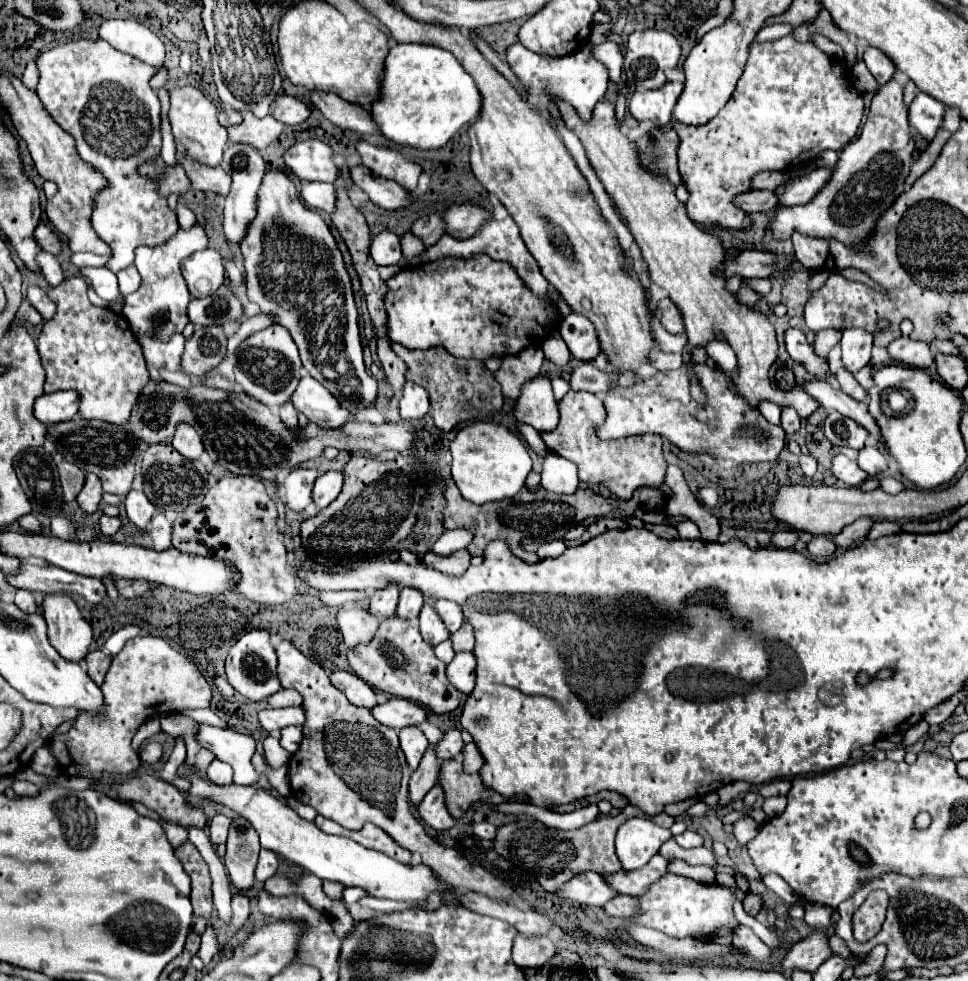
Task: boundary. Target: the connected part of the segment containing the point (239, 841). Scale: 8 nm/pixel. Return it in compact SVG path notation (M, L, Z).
M236 817L230 827L224 861L226 861L228 879L238 893L244 893L254 887L256 883L254 869L258 853L260 853L260 843L256 839L256 831L252 831L248 821Z

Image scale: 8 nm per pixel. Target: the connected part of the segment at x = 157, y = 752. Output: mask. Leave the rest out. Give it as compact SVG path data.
M150 741L150 743L146 743L142 749L140 749L140 759L144 761L144 763L158 763L160 759L162 759L162 745L160 743L156 743L156 741Z

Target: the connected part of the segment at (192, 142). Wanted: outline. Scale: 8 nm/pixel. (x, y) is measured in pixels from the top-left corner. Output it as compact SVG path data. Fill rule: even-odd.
M190 85L172 89L168 117L172 123L174 139L184 143L188 147L190 155L194 155L200 163L206 163L212 167L220 165L228 142L227 129L218 123L218 109L210 99L204 97L202 91L198 91L196 87L190 87Z

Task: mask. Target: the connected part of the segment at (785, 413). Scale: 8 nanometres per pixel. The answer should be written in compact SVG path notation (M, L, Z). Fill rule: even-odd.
M784 407L784 409L782 409L782 429L786 431L786 435L798 433L800 423L802 423L802 419L800 419L800 415L796 413L796 409L792 409L792 407Z

